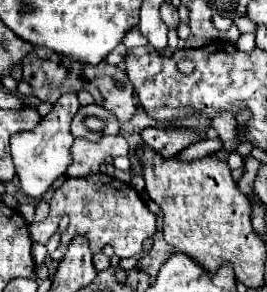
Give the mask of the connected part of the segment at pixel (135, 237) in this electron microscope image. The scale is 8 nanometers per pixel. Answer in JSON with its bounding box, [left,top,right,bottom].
[29,174,157,262]

